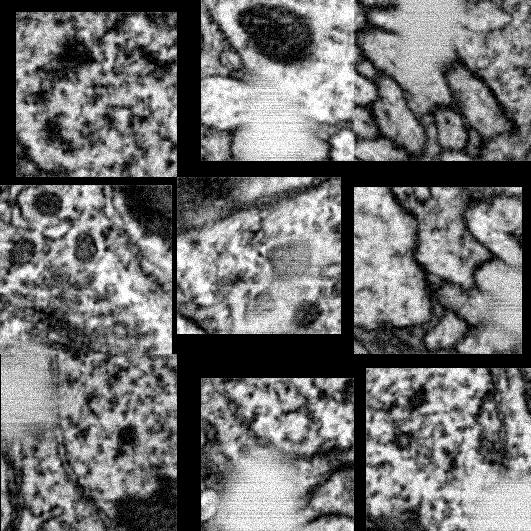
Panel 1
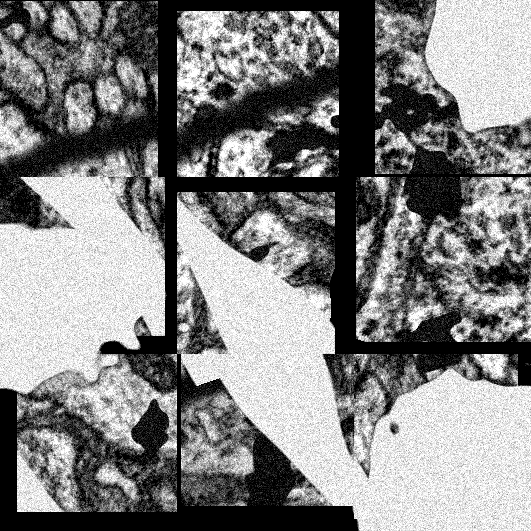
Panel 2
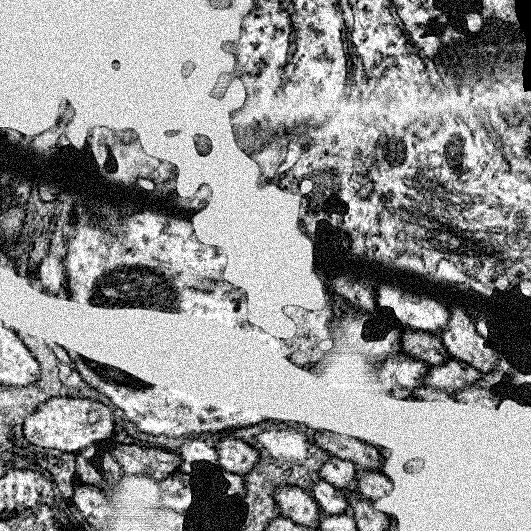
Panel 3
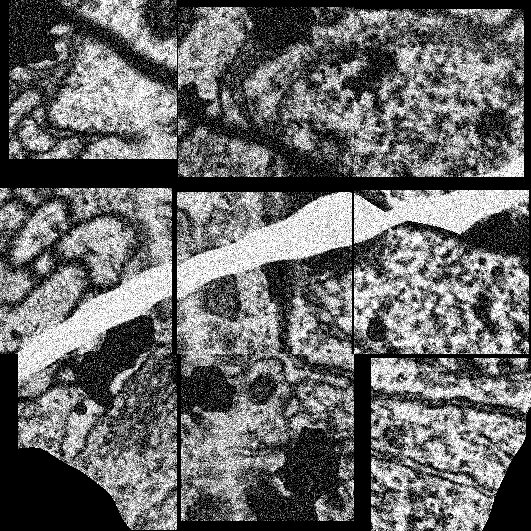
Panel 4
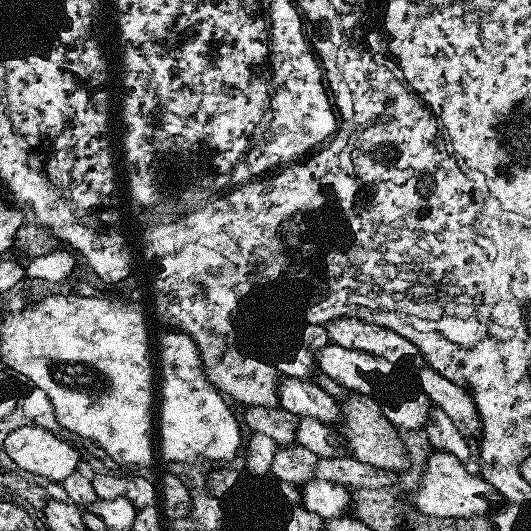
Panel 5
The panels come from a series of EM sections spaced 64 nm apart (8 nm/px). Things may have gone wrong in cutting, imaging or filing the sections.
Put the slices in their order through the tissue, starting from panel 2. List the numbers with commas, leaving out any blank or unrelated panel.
2, 5, 4, 1, 3

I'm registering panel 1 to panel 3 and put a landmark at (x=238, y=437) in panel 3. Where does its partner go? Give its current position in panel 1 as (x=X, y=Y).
(x=362, y=343)

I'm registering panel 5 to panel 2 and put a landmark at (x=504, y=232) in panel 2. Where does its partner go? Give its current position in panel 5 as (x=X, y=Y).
(x=198, y=80)

